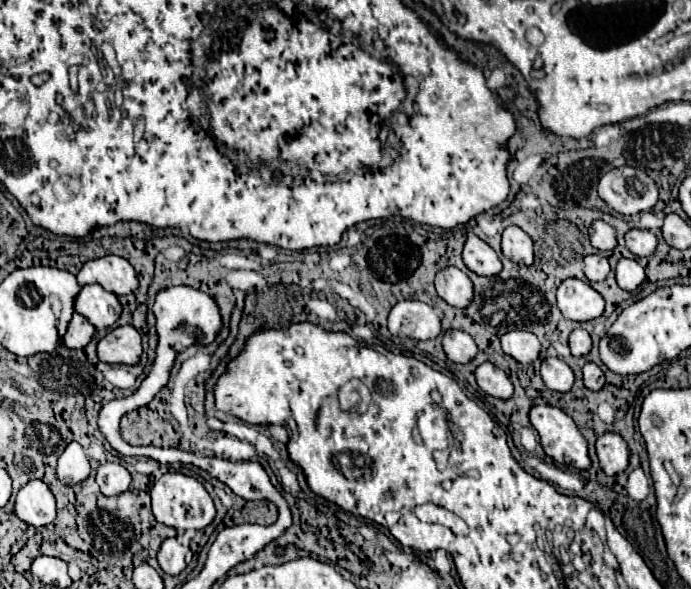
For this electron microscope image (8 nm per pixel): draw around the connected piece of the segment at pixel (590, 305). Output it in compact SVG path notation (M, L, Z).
M569 278L557 288L557 304L561 314L575 322L595 320L605 310L603 296L577 278Z

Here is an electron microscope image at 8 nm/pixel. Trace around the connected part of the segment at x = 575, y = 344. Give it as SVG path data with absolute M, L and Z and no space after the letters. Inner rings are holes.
M583 328L573 330L571 336L569 336L569 348L571 348L571 354L573 354L575 358L589 354L591 348L593 348L593 342L591 342L589 332L583 330Z

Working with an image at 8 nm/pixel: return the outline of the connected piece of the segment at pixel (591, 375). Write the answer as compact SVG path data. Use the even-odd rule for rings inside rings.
M585 364L583 368L583 382L589 390L601 390L605 386L605 374L601 372L601 368L597 364Z

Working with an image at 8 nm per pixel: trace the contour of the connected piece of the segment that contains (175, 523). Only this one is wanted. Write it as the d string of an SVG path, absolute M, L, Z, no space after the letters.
M181 472L161 476L151 490L151 498L153 498L153 516L161 524L167 524L175 530L203 530L215 518L215 504L207 490L203 488L203 484Z

